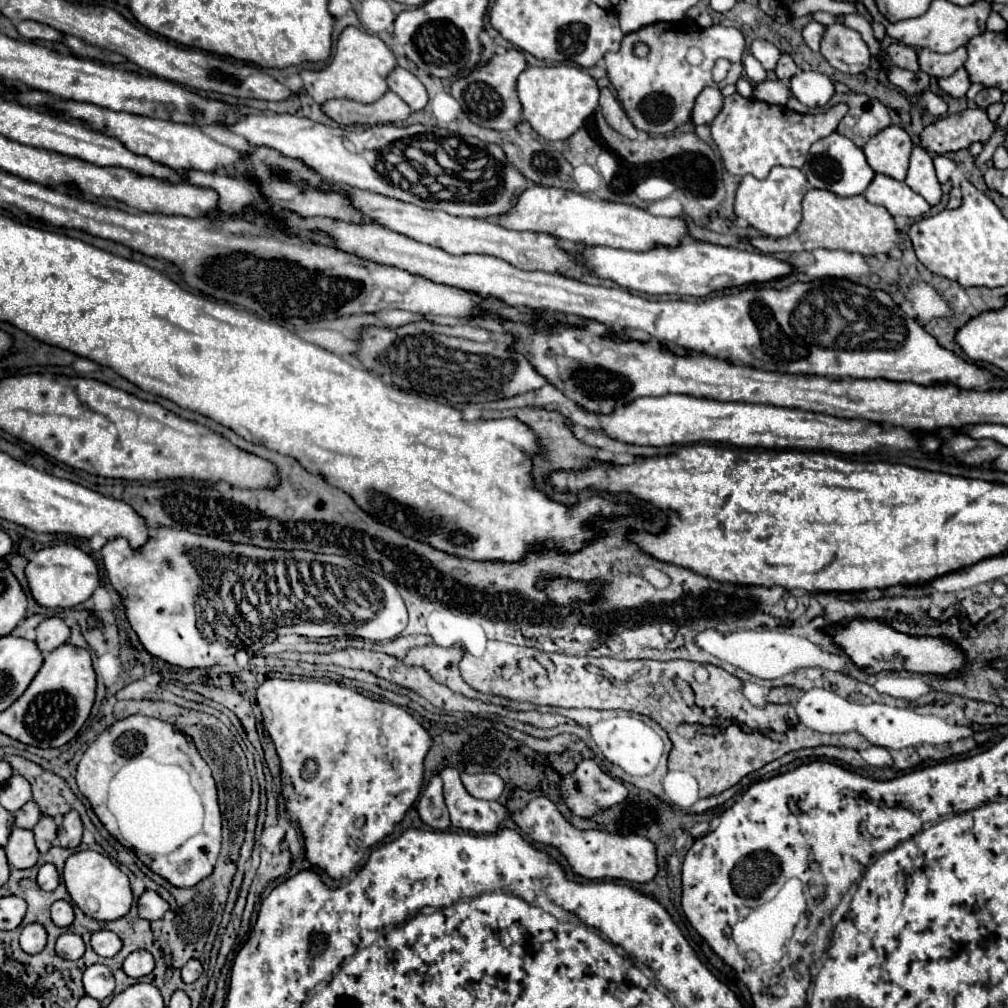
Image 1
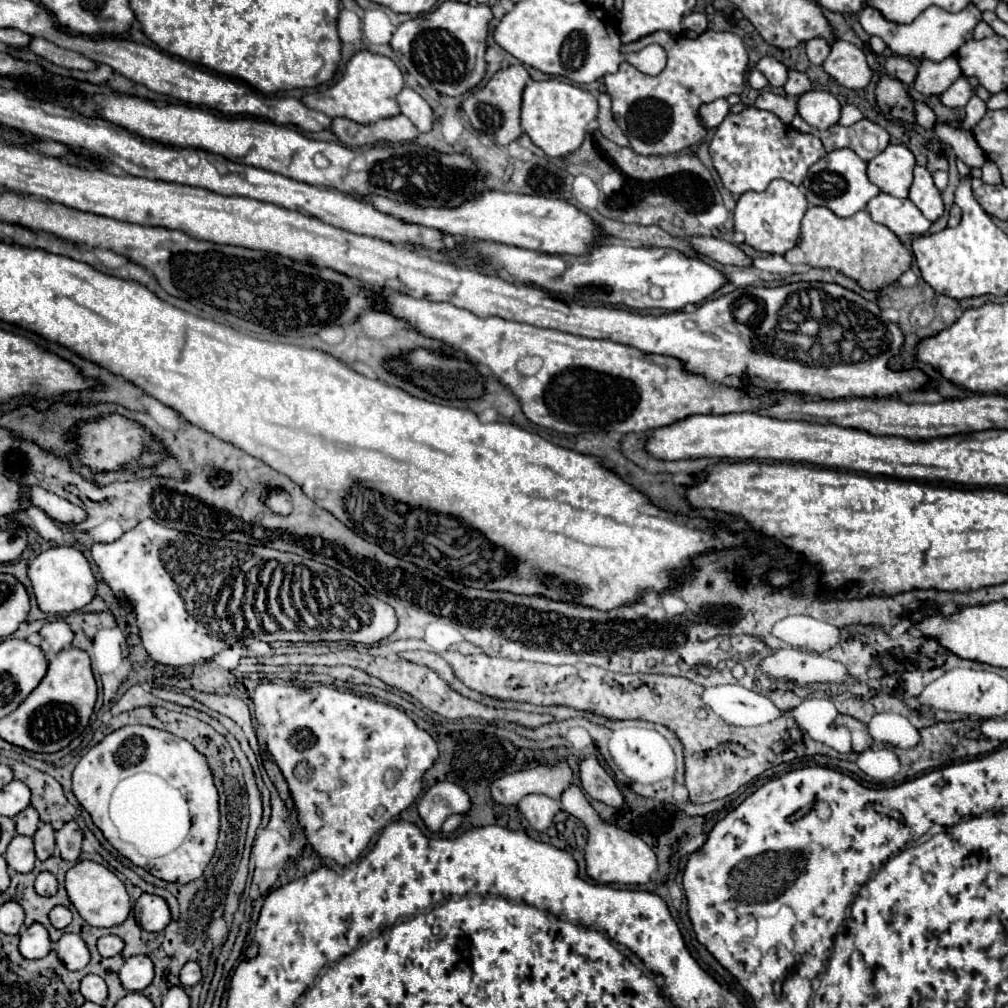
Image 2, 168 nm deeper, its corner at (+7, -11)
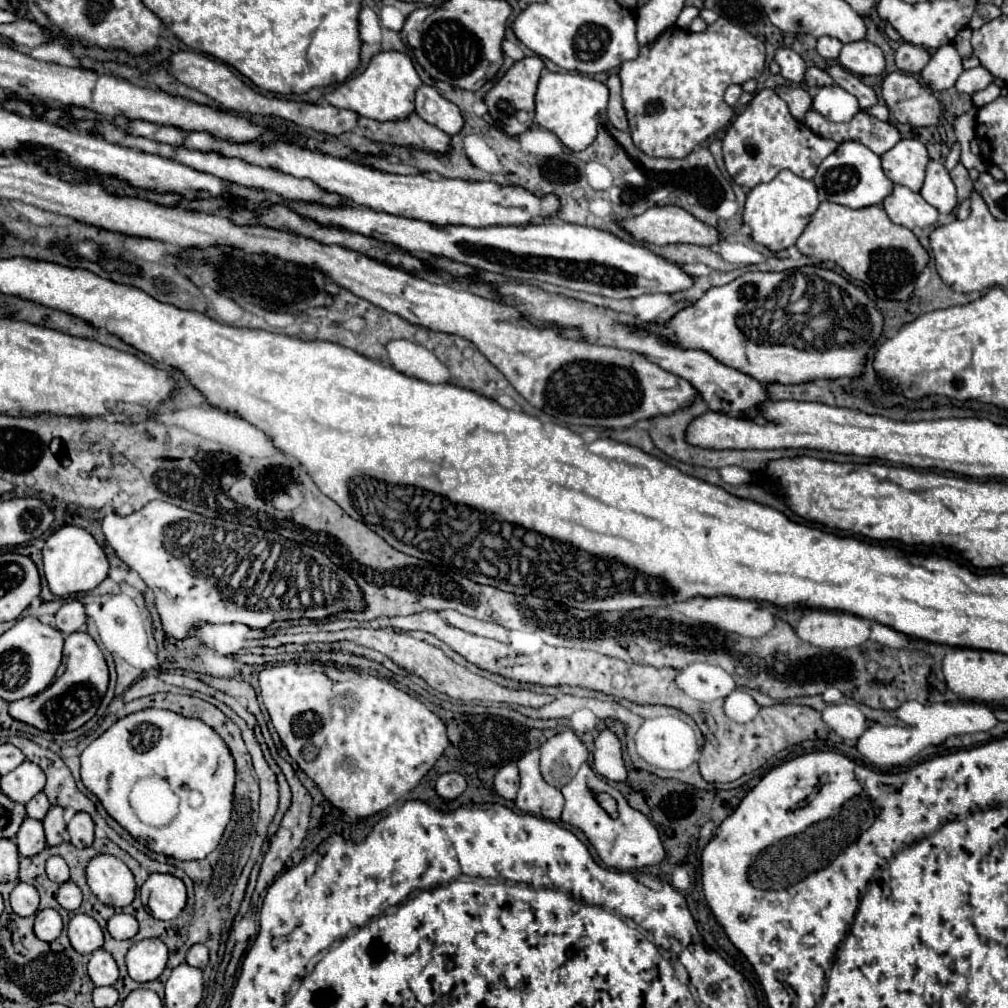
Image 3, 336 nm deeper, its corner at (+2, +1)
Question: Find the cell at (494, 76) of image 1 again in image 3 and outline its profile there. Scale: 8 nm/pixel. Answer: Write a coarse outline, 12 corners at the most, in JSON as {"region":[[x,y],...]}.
{"region":[[538,56],[516,62],[486,94],[496,126],[518,136],[534,124]]}

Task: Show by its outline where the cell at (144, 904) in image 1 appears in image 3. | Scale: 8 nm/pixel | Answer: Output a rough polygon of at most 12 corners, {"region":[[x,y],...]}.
{"region":[[150,874],[140,892],[146,910],[172,920],[186,906],[186,886]]}

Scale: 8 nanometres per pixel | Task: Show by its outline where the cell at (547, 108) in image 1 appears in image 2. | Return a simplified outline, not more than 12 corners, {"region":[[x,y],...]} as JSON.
{"region":[[529,80],[521,128],[547,156],[567,156],[597,116],[591,92]]}

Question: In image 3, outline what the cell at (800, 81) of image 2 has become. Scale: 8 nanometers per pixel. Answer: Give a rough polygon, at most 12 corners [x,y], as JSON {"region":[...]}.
{"region":[[808,68],[810,88],[834,86],[834,80],[820,68]]}

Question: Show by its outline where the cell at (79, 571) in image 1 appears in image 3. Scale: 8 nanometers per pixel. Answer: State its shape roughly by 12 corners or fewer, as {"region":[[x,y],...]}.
{"region":[[78,526],[42,548],[52,594],[94,590],[108,576],[104,548]]}

